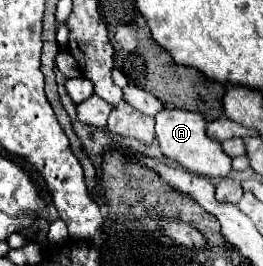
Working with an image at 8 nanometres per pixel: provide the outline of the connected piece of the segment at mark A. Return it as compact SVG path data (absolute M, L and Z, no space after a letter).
M164 108L162 112L156 114L156 136L158 136L162 152L170 156L172 160L180 162L190 172L196 172L206 178L220 178L220 176L224 178L232 170L232 158L224 154L222 144L206 136L206 118L198 112Z

